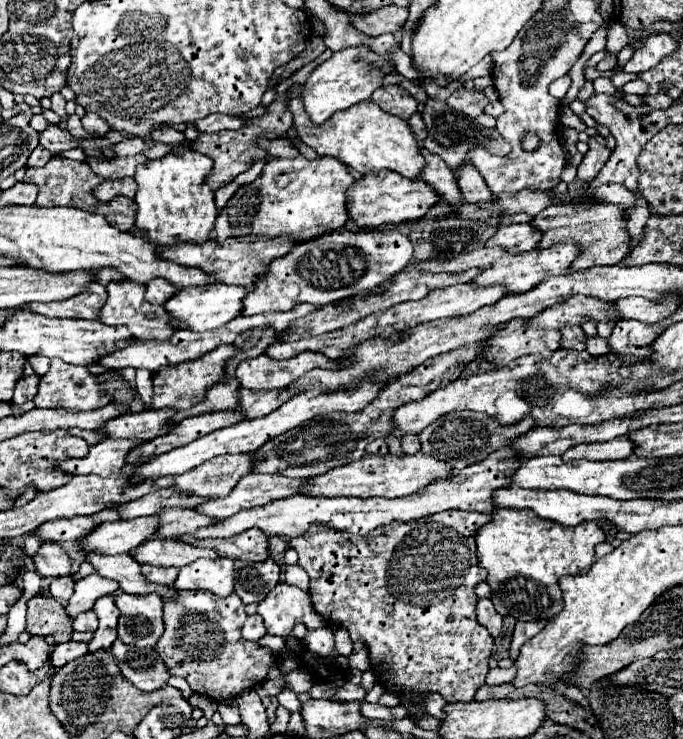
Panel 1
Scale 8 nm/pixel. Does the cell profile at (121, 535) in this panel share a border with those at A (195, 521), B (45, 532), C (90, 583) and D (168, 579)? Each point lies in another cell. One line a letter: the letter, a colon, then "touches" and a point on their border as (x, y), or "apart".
A: touches (159, 525)
B: touches (98, 526)
C: apart
D: apart

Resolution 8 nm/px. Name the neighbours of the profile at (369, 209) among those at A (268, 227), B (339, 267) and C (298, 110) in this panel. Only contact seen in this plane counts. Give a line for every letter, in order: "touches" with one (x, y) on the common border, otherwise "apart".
A: touches (347, 201)
B: touches (386, 227)
C: touches (395, 172)

